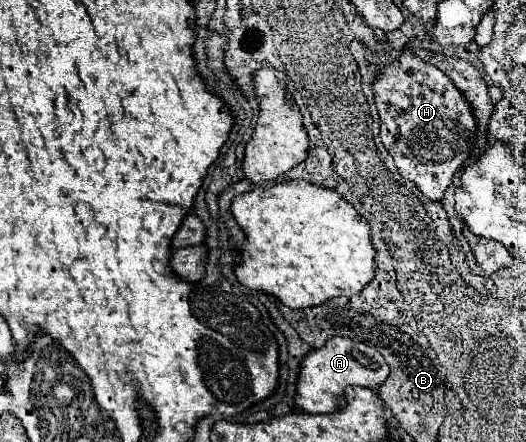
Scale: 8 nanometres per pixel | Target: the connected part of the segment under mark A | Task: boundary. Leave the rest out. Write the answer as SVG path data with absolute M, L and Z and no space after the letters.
M335 336L327 340L323 348L311 350L301 358L297 384L295 384L295 406L311 414L335 412L339 406L341 408L345 406L343 400L345 386L365 386L375 390L381 386L387 374L389 374L389 366L375 346L369 346L365 342L353 342L351 338Z

